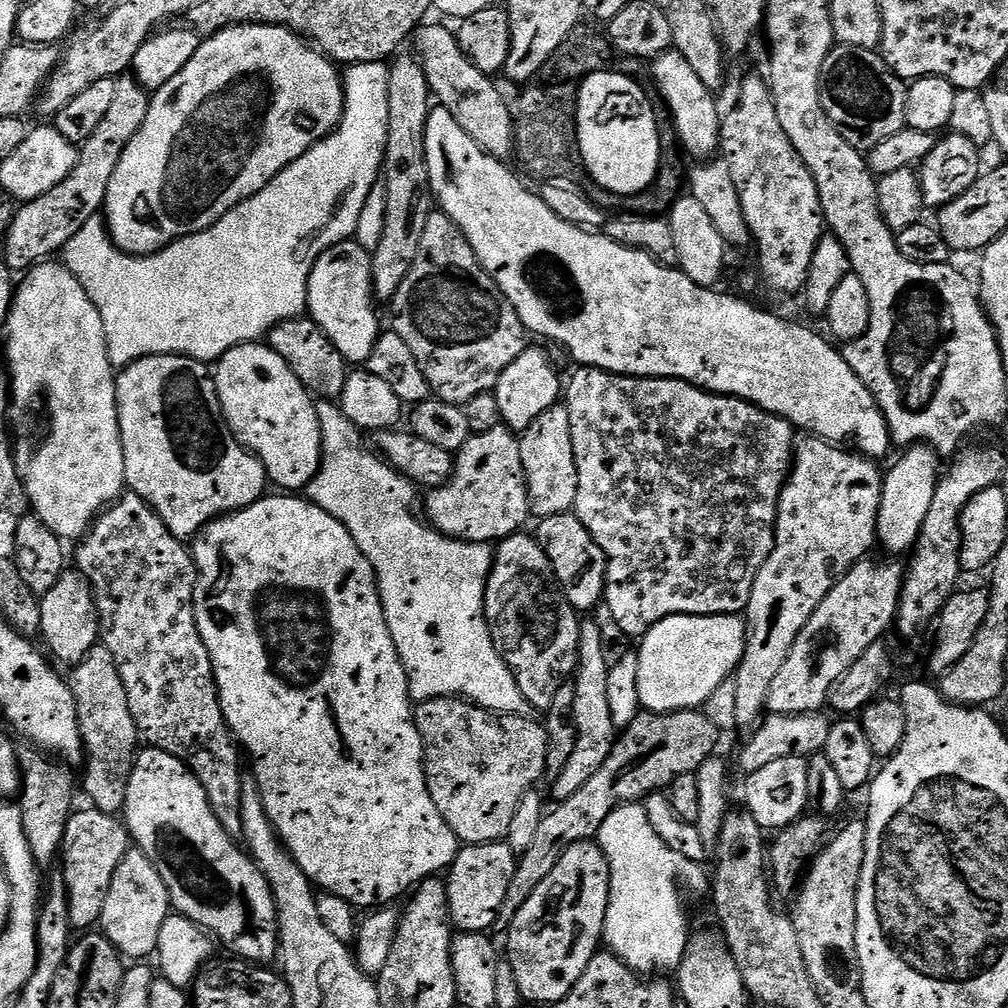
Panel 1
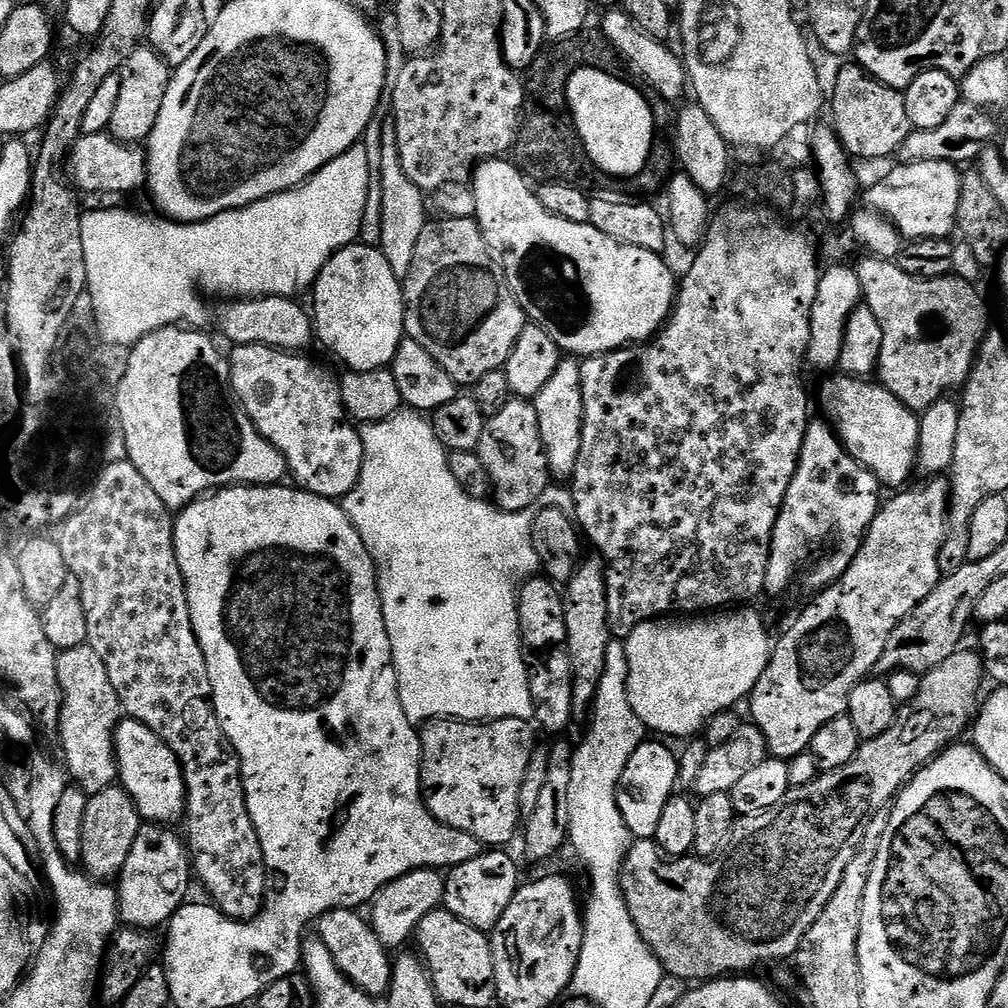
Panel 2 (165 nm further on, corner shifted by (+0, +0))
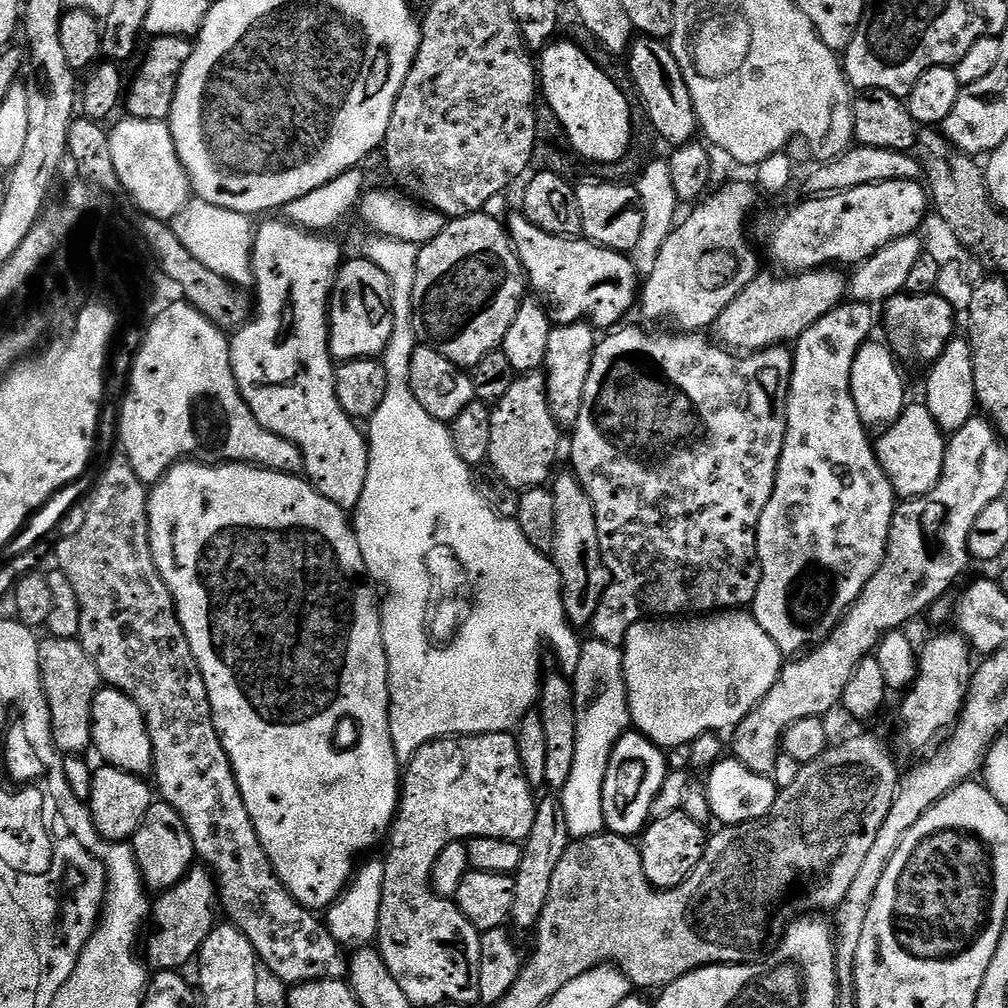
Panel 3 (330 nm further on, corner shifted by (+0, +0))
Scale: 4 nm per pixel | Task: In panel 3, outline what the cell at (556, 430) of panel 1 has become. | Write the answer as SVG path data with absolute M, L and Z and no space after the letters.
M587 322L561 324L553 327L544 359L544 381L548 387L548 401L552 416L561 429L571 430L582 414L582 394L586 394L586 378L590 378L590 366L598 343L597 329Z

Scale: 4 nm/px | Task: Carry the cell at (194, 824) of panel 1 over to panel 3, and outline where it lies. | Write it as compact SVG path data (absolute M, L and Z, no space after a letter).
M101 687L92 702L92 748L105 765L148 778L154 772L154 750L140 707L116 688Z

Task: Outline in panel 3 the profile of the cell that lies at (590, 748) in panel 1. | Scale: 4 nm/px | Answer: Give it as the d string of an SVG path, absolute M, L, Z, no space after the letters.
M565 470L551 481L550 491L554 498L554 546L550 559L560 575L564 613L572 627L587 629L594 618L594 610L602 602L602 594L608 588L608 571L598 542L598 526L594 518L594 506L590 494L582 490L582 482L575 472Z

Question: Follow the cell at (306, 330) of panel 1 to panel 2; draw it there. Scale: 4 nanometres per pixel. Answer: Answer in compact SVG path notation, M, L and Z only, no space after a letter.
M265 296L238 298L227 301L216 320L220 332L232 346L254 346L265 344L281 352L303 353L304 348L314 344L314 325L309 311L298 304L293 297Z

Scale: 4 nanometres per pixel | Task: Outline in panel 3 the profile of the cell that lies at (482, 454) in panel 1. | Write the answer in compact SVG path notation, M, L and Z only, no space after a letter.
M543 371L517 375L515 382L492 408L490 454L487 463L512 488L543 488L553 479L552 467L560 452L562 429L552 416Z

